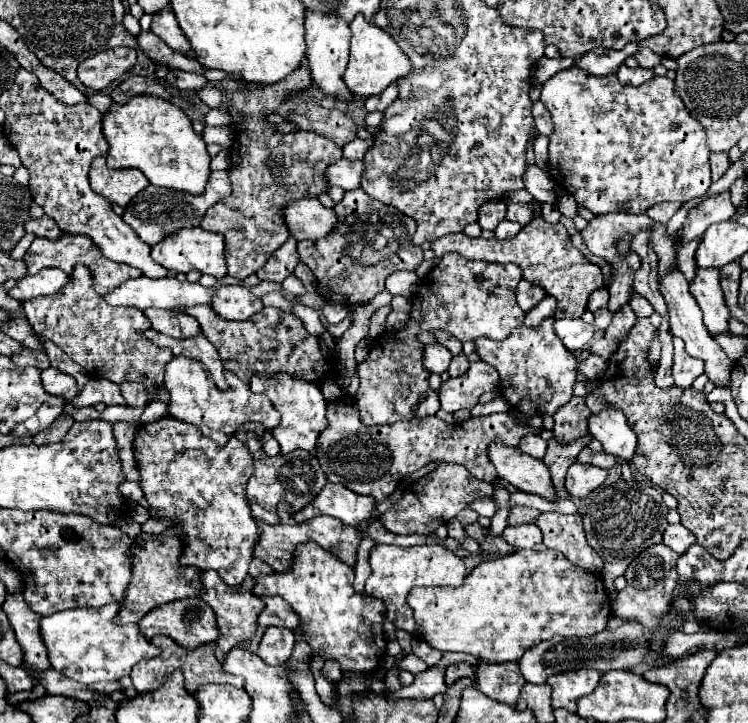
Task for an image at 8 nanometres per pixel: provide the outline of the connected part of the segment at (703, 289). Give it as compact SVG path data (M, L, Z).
M698 268L696 278L690 282L690 294L694 294L700 310L704 312L704 324L706 324L708 332L712 336L720 334L720 332L728 332L730 312L724 304L718 270Z

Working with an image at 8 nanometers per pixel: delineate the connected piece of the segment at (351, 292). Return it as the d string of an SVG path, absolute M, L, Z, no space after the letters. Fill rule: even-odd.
M358 188L346 192L332 210L338 216L338 224L330 236L298 242L298 256L316 276L316 290L326 302L342 306L368 304L384 290L384 282L392 272L416 270L424 262L422 248L412 244L416 232L414 220L396 208L372 202L372 198Z

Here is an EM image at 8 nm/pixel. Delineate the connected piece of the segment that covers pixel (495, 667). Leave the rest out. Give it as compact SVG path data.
M518 662L506 664L480 664L476 668L478 690L490 700L504 704L516 704L522 686L526 684L524 676L518 670Z

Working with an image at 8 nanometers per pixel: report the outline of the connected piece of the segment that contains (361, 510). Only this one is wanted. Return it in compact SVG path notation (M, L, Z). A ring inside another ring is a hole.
M328 482L326 488L322 488L322 492L306 508L296 512L292 518L296 522L304 522L314 516L326 514L326 516L338 518L346 526L356 526L372 518L374 506L376 502L370 496L360 496L360 494L350 492L342 484Z

